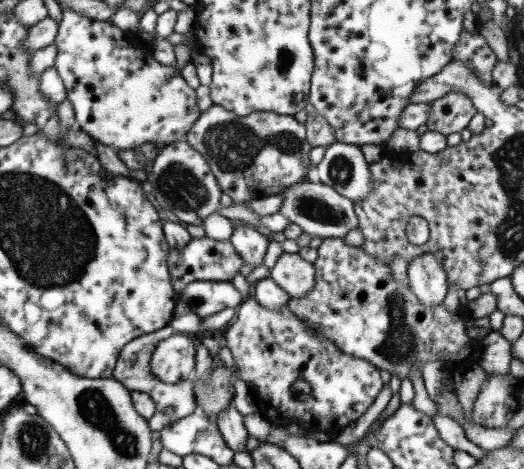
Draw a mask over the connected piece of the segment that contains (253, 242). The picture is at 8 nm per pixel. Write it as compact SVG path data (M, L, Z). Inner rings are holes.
M237 227L229 242L236 248L246 263L261 267L263 256L269 245L268 237L261 228Z

